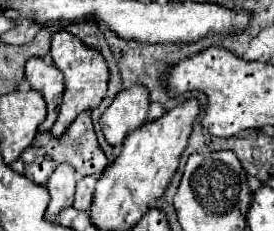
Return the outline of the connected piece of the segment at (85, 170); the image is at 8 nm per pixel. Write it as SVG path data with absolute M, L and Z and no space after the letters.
M83 112L75 118L75 122L71 122L71 126L67 128L67 132L59 138L55 138L51 132L39 132L35 138L35 146L27 148L21 154L21 160L25 164L25 176L29 180L33 180L35 184L45 184L47 178L51 176L51 172L59 166L59 164L71 164L75 168L75 172L79 176L85 176L77 182L77 190L75 190L75 202L73 208L77 210L87 210L91 206L93 200L93 192L95 192L95 182L97 182L97 174L101 174L107 168L107 158L97 142L97 134L93 130L93 122L91 122L91 114Z

